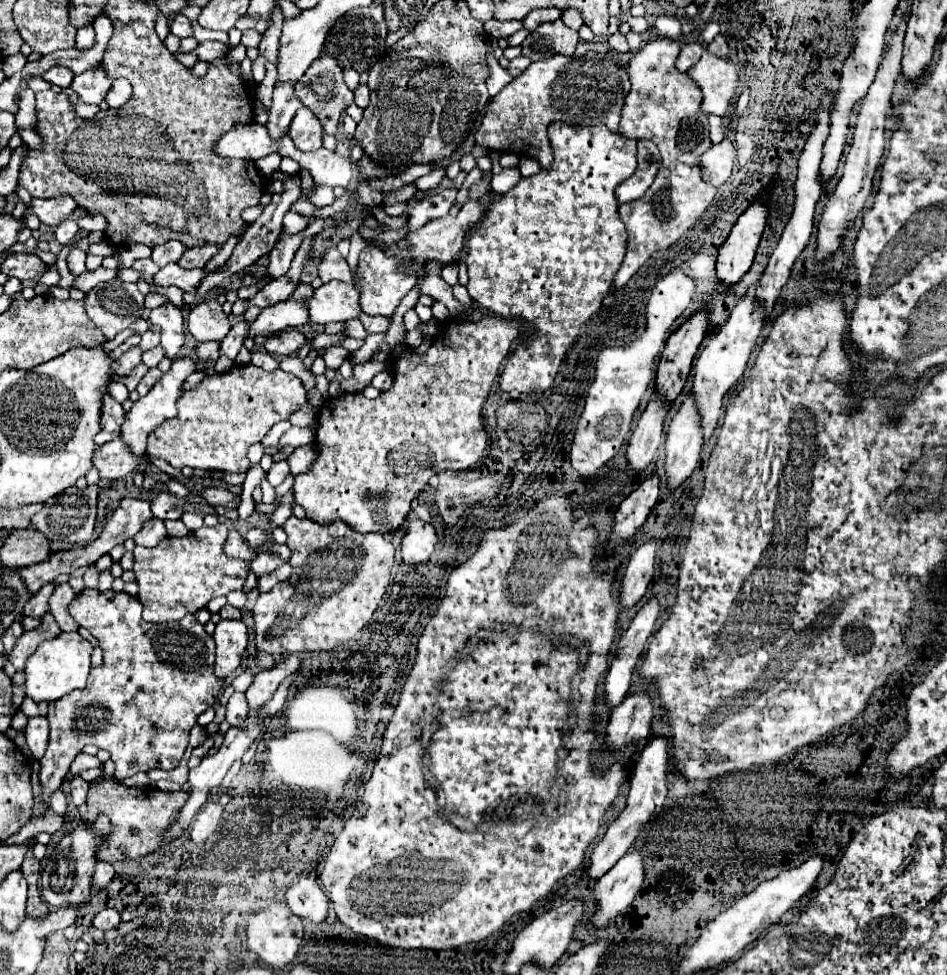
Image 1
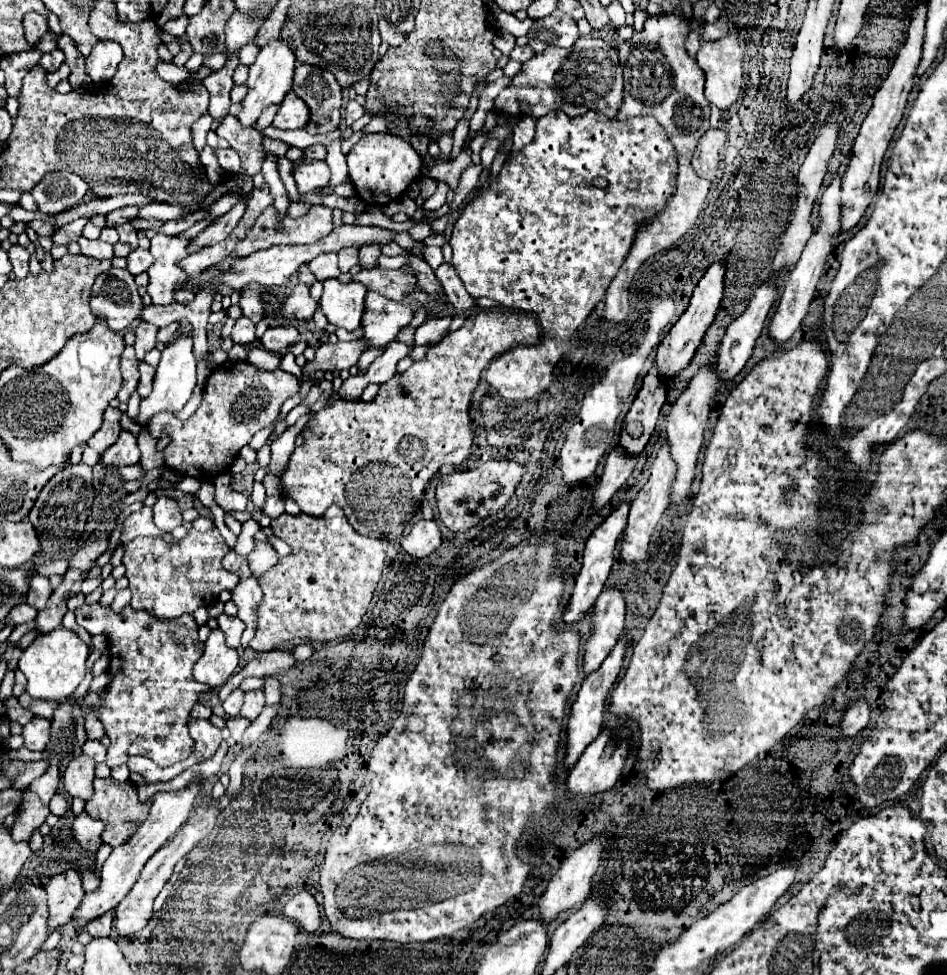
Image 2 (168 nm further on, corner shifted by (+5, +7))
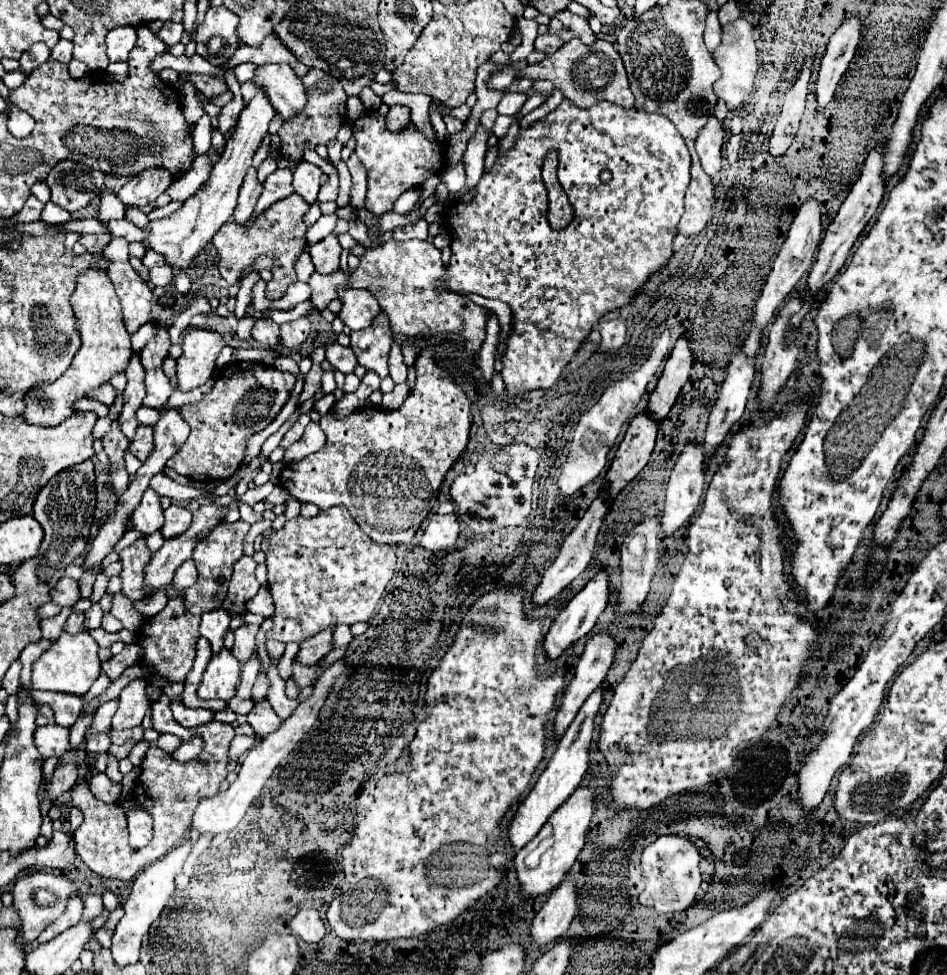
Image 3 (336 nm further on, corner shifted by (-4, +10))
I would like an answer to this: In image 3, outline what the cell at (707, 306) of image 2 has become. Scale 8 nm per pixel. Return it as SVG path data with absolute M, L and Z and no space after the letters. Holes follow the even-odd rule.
M688 335L680 337L670 359L666 361L666 367L664 367L664 373L654 389L654 393L650 395L650 401L648 401L648 407L646 407L646 413L650 415L650 419L654 419L656 423L662 423L668 415L668 411L672 409L680 389L684 387L684 383L688 381L690 377L690 369L694 365L692 361L692 353L688 349L690 341L688 341Z

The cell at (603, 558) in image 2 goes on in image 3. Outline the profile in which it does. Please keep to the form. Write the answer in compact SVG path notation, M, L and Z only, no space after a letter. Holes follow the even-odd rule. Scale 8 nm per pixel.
M598 573L554 619L552 627L548 629L546 637L544 637L544 651L548 659L558 659L570 645L574 645L578 639L582 639L584 635L588 635L596 623L596 619L600 617L600 613L606 609L608 605L608 579L606 573Z

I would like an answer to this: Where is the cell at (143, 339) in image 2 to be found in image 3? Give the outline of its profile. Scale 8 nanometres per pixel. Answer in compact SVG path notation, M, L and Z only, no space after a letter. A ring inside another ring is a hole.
M162 327L158 329L158 335L152 337L140 351L140 361L144 369L154 369L154 367L162 367L164 359L170 355L170 335L168 331Z

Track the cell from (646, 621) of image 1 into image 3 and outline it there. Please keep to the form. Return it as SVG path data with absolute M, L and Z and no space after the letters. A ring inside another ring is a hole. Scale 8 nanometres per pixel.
M602 685L598 691L594 691L590 695L590 699L582 705L576 719L572 721L568 731L560 739L558 749L552 755L550 763L540 773L540 777L538 777L536 785L532 787L532 791L520 801L514 817L510 819L508 839L510 839L510 845L512 845L514 851L520 851L528 841L532 841L536 837L536 833L542 829L542 825L550 819L550 813L554 813L554 809L558 809L570 797L570 793L580 785L580 781L584 779L584 773L588 769L588 751L590 751L590 741L592 741L594 719L596 719L596 713L598 713L600 705L602 705L602 691L604 689L606 689L606 685Z

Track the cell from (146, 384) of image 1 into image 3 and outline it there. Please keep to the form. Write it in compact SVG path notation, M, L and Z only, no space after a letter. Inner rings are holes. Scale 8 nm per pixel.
M150 369L146 373L146 397L144 397L146 407L164 409L172 391L174 389L170 387L168 377L162 373L162 369Z

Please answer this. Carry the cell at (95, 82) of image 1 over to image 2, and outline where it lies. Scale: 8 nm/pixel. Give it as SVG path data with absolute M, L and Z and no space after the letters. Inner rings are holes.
M97 42L85 58L85 68L95 84L109 82L121 62L121 46L117 42Z

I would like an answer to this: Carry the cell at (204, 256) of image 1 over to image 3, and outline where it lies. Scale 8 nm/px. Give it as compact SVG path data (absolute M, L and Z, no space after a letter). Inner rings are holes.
M250 167L246 177L244 177L244 183L240 187L238 205L236 205L236 211L234 211L236 223L246 223L250 219L250 213L254 211L254 205L256 205L260 193L262 193L262 183L256 179L256 169Z

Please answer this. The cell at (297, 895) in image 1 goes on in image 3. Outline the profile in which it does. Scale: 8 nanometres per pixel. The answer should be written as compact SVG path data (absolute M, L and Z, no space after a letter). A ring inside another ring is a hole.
M302 909L296 917L290 921L290 929L296 937L300 937L304 943L320 943L326 935L326 925L316 909Z

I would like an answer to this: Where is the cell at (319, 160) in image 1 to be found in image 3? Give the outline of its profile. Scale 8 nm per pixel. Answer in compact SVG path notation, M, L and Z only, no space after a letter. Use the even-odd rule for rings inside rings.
M306 161L298 163L294 169L292 187L308 205L316 203L316 195L320 189L320 177L322 177L322 171L316 165L306 163Z

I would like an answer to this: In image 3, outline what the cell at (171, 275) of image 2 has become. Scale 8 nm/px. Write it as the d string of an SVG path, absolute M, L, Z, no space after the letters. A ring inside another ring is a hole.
M256 91L254 99L248 103L248 107L242 109L238 127L232 133L232 137L228 139L226 149L220 155L220 161L212 167L208 181L204 181L202 187L198 189L198 193L192 195L190 199L186 199L178 211L174 211L166 219L150 221L146 229L140 229L138 225L134 225L128 219L120 219L120 221L110 219L110 221L102 221L102 225L106 227L106 231L112 237L114 235L124 237L129 243L146 241L154 251L158 251L166 257L166 263L174 269L174 275L180 269L188 269L194 255L198 251L202 251L210 243L214 233L218 233L218 229L232 217L234 207L236 207L236 199L238 199L238 189L244 181L246 169L250 167L256 149L260 147L264 135L268 133L268 123L272 121L272 117L274 117L274 109L272 109L268 97L262 91Z

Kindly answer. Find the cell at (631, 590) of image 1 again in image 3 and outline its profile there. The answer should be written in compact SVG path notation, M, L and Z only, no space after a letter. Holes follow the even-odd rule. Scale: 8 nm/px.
M596 633L588 641L588 645L586 645L576 669L574 669L574 675L572 675L572 679L570 679L564 695L562 695L562 703L560 703L560 709L558 709L556 719L554 719L554 739L556 741L566 733L566 729L570 727L572 719L576 717L576 713L580 711L584 701L590 697L590 693L594 693L602 685L602 681L606 679L606 673L614 661L614 653L616 653L616 641L608 633Z

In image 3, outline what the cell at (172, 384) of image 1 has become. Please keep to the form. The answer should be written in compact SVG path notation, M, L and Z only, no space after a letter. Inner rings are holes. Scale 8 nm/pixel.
M192 329L184 335L182 343L182 357L178 359L176 375L178 375L178 389L190 391L204 385L212 373L216 359L226 347L226 339L216 331L206 329Z

